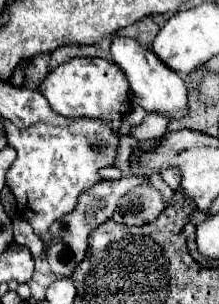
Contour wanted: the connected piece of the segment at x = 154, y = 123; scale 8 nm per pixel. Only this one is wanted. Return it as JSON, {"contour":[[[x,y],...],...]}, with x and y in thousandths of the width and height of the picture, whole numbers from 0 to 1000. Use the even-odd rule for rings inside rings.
{"contour":[[[671,368],[662,395],[598,421],[598,447],[616,461],[680,461],[680,454],[735,454],[744,434],[763,434],[763,408],[772,408],[772,388],[763,382],[735,382],[735,375],[708,375],[708,368]]]}

